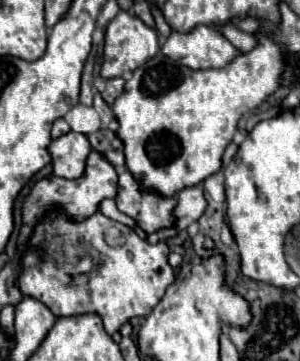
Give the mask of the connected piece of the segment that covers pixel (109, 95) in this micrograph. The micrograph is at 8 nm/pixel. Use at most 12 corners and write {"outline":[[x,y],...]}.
{"outline":[[123,78],[107,80],[103,100],[113,106],[115,98],[123,92]]}

